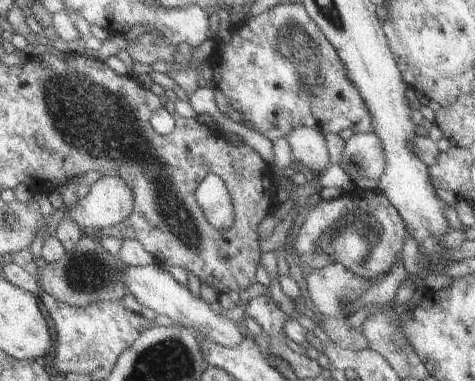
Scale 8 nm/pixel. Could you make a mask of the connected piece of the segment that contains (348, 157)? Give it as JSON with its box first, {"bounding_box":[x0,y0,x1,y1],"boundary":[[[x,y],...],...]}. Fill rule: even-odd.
{"bounding_box":[339,131,385,182],"boundary":[[[372,131],[354,133],[345,141],[339,163],[354,182],[362,178],[378,181],[385,166],[380,138]]]}

